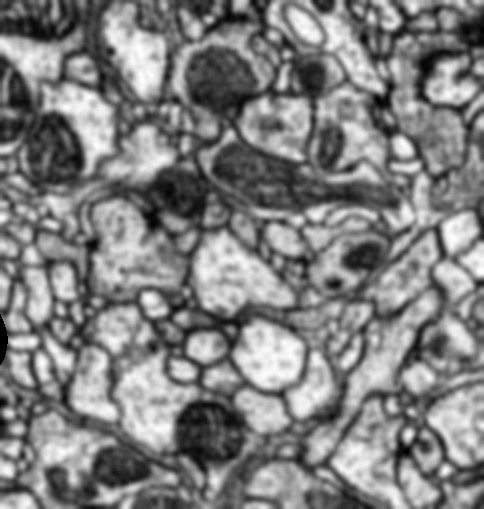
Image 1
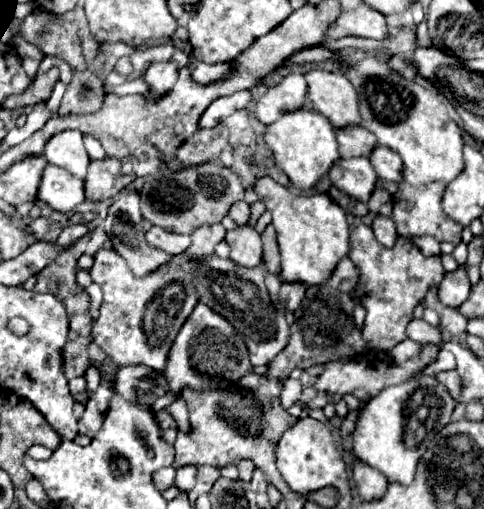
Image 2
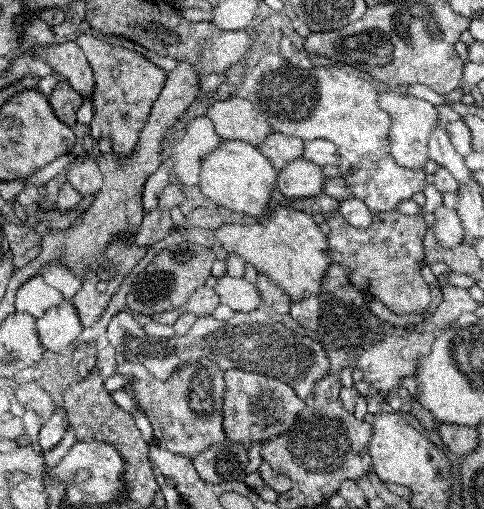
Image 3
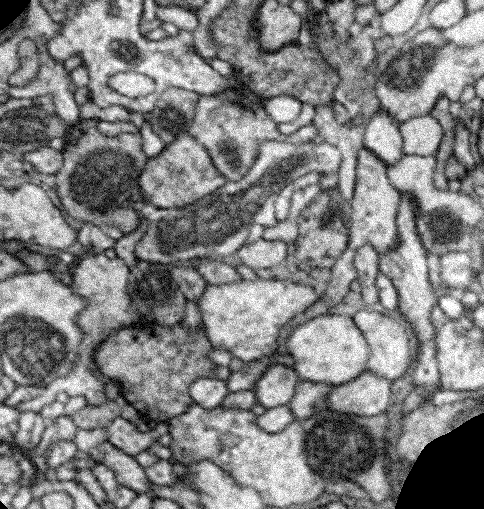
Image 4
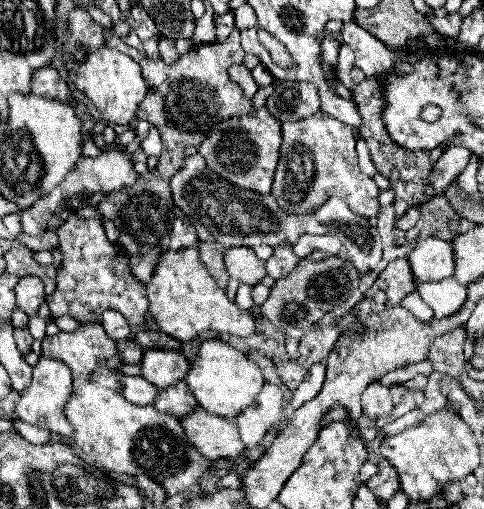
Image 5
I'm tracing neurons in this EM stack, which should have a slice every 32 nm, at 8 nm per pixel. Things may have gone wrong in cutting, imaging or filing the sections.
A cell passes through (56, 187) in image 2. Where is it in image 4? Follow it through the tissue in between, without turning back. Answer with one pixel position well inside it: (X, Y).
(383, 135)

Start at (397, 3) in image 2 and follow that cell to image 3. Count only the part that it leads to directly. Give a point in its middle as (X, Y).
(235, 13)

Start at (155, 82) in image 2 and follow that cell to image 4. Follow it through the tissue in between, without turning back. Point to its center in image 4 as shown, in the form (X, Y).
(457, 269)

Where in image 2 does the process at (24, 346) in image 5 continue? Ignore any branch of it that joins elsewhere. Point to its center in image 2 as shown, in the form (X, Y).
(474, 254)

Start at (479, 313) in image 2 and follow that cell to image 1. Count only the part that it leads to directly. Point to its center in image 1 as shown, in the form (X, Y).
(40, 302)

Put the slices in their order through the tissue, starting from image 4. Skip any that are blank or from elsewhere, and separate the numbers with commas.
4, 1, 3, 5, 2

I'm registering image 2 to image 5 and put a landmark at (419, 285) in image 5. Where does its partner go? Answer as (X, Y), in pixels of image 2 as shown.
(85, 167)

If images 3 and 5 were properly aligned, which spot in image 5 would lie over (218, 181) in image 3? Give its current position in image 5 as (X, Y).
(246, 380)

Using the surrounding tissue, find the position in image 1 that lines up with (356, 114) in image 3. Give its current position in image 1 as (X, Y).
(141, 402)

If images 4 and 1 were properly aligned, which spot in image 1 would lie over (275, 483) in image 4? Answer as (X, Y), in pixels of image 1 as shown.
(141, 418)

